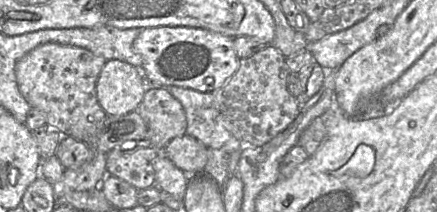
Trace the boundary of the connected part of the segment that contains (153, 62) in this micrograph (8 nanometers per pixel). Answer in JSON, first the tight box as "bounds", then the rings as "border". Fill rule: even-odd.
{"bounds":[132,26,240,92],"border":[[[157,26],[153,28],[144,28],[141,30],[140,34],[134,40],[132,47],[133,47],[133,51],[139,54],[142,58],[141,72],[143,76],[153,86],[164,87],[164,86],[173,85],[183,88],[190,88],[199,92],[214,92],[217,89],[221,88],[235,74],[240,63],[240,59],[236,55],[232,37],[203,28],[185,27],[185,26]],[[207,77],[213,78],[213,83],[211,85],[205,83]]]}

